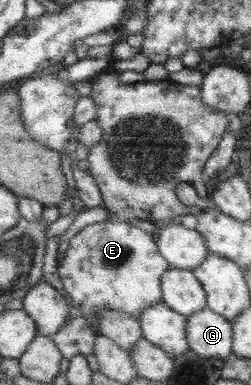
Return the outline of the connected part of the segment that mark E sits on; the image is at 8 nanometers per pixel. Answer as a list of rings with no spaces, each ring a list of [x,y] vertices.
[[[107,221],[99,222],[84,227],[70,241],[69,250],[58,273],[64,289],[71,298],[71,306],[79,308],[88,322],[94,327],[96,335],[101,335],[98,327],[98,313],[103,308],[113,311],[127,312],[135,317],[156,303],[163,302],[162,275],[171,269],[170,263],[165,260],[159,252],[159,245],[156,242],[156,234],[147,233],[144,229],[137,227],[135,223]]]

